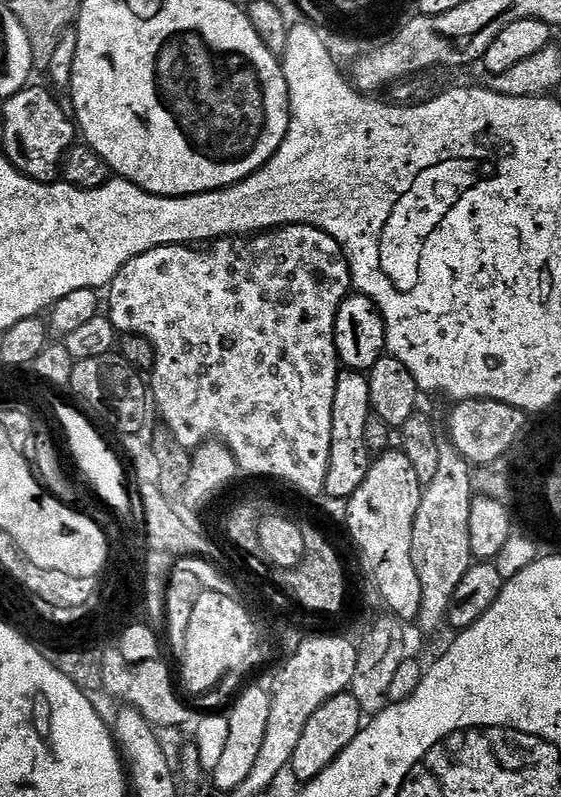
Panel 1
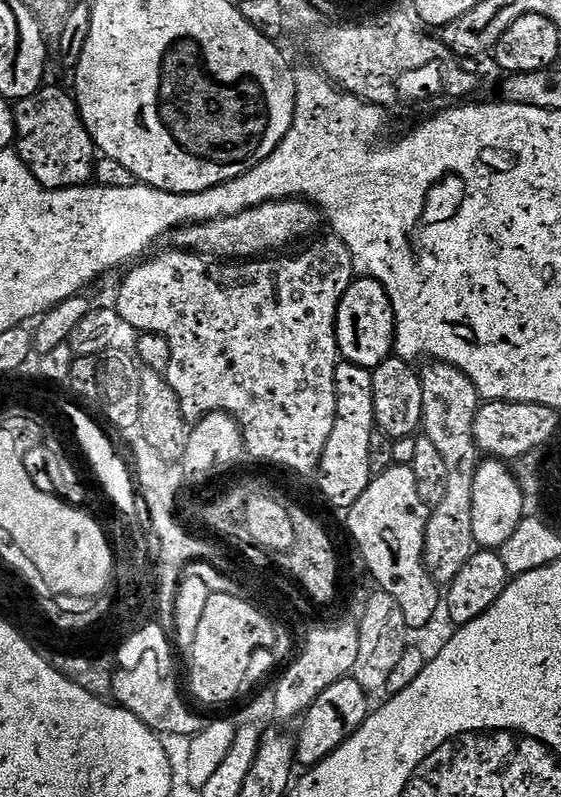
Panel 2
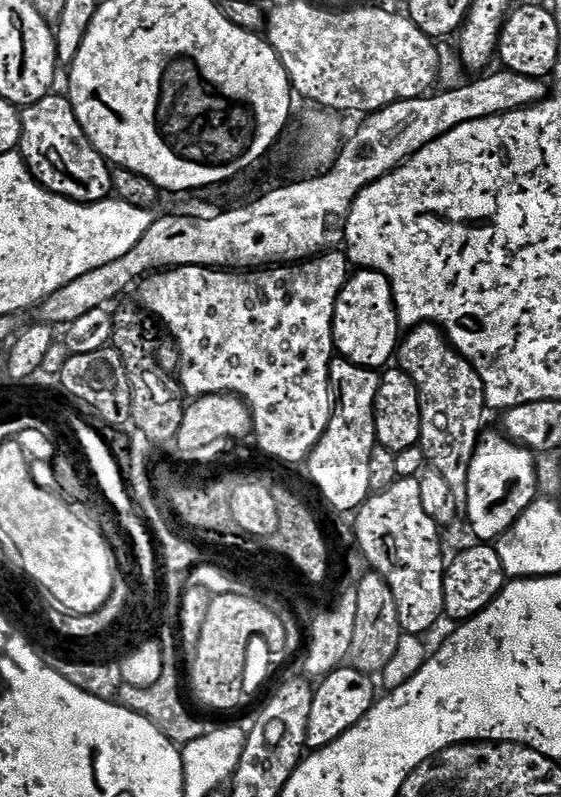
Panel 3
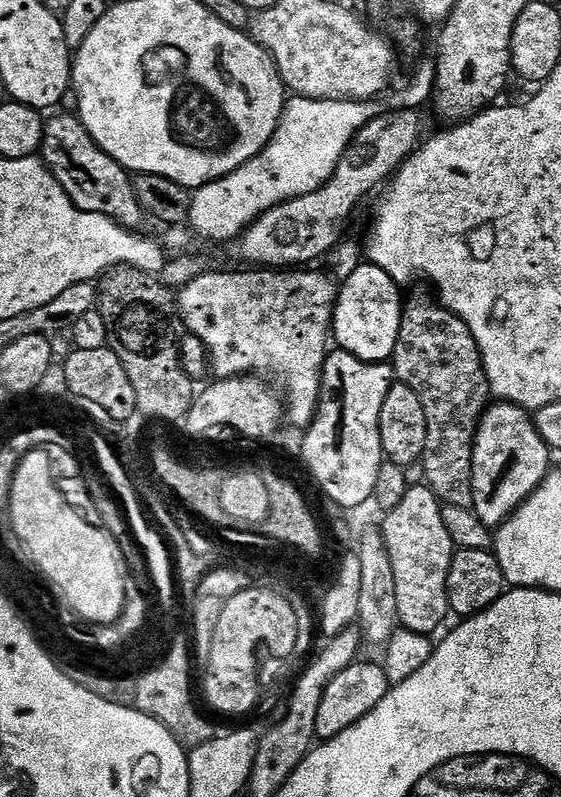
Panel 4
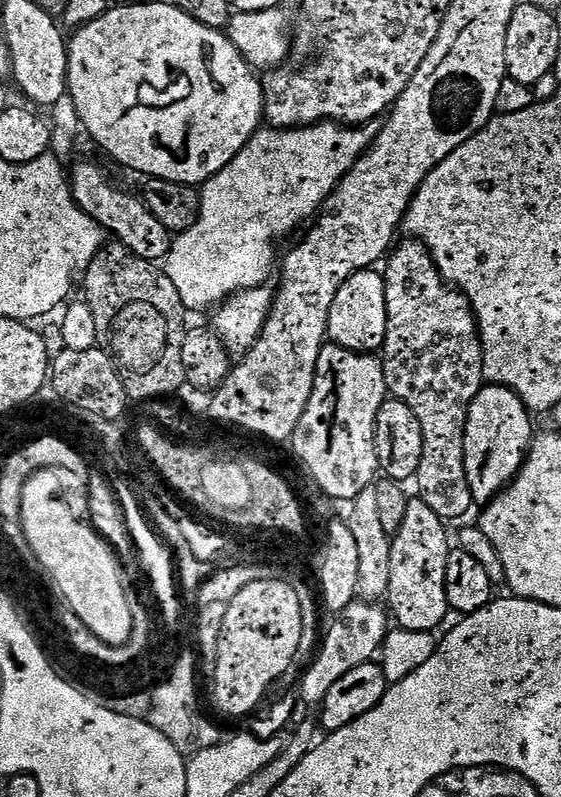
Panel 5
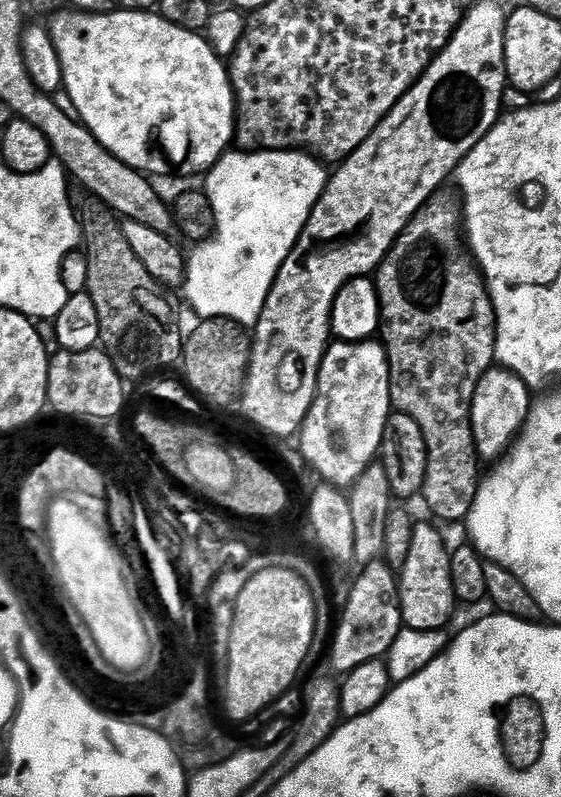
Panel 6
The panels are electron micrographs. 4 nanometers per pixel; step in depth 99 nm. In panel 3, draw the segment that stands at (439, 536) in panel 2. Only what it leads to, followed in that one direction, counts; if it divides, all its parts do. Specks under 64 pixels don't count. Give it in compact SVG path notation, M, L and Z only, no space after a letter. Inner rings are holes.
M417 324L401 339L398 364L414 381L420 395L419 447L424 448L424 456L429 460L427 463L436 468L452 488L464 489L468 484L468 471L476 443L480 441L485 427L486 401L482 378L435 324Z

